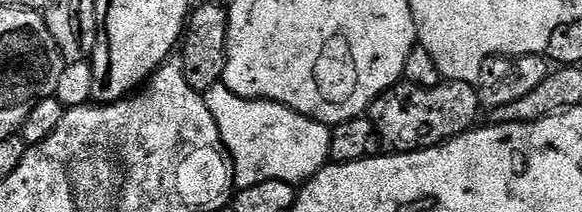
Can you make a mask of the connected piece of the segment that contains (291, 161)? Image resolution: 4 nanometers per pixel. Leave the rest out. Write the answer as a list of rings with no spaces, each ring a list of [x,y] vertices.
[[[217,83],[208,88],[205,99],[209,106],[209,114],[217,122],[217,130],[235,168],[235,188],[257,186],[257,182],[280,180],[286,184],[302,185],[313,179],[331,160],[331,128],[320,120],[310,120],[300,112],[294,112],[283,104],[274,104],[271,100],[246,100],[232,92],[223,83]]]

